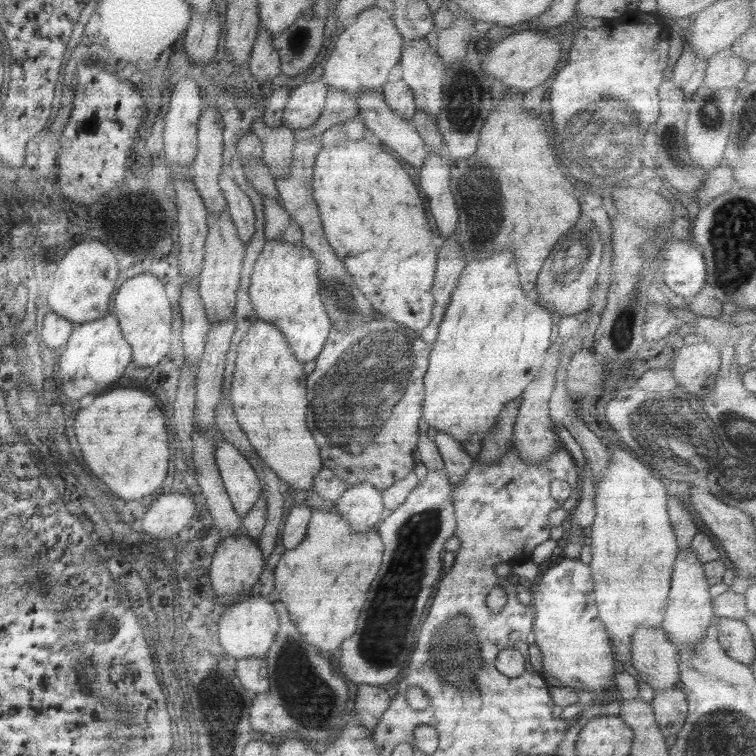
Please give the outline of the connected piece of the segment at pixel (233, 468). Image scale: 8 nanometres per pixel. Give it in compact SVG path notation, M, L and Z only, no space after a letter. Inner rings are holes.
M227 441L215 445L213 456L223 488L241 519L262 492L257 475L249 461Z

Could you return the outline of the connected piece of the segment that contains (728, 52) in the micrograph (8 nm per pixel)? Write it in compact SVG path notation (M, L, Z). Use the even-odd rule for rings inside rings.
M731 48L721 49L707 58L702 84L717 89L721 87L735 87L740 80L744 80L744 72L747 65L745 61L741 60L741 57L733 53Z

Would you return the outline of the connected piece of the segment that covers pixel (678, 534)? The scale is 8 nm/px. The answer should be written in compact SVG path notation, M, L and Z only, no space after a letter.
M679 495L669 496L666 502L666 511L677 541L677 548L687 549L690 547L691 539L699 531L691 519L684 498Z

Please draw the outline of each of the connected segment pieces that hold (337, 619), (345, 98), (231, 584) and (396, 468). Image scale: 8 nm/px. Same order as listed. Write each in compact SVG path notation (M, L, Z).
M313 509L303 540L295 548L285 549L273 568L272 575L275 578L273 592L279 595L279 602L287 608L289 620L295 624L301 639L309 647L315 648L322 658L327 659L337 650L341 640L349 638L349 634L355 630L355 620L365 602L367 586L373 580L377 566L380 565L383 548L374 527L371 527L369 531L355 534L355 532L351 532L347 520L343 519L339 513L327 509Z
M327 87L327 92L324 99L324 106L320 116L305 132L293 134L295 141L306 140L307 138L319 138L325 130L337 124L343 124L347 120L353 120L358 116L356 102L341 89L333 89Z
M245 532L221 537L212 554L208 572L210 588L217 597L217 601L223 603L221 605L229 606L241 600L242 597L247 597L251 586L258 581L259 574L264 570L264 562L255 539Z
M377 316L353 328L332 326L329 329L321 352L317 354L315 368L307 376L309 408L305 422L317 445L322 466L331 470L348 487L367 481L381 492L414 468L412 455L419 433L417 420L424 396L423 375L429 351L430 346L421 340L418 332L385 317Z

